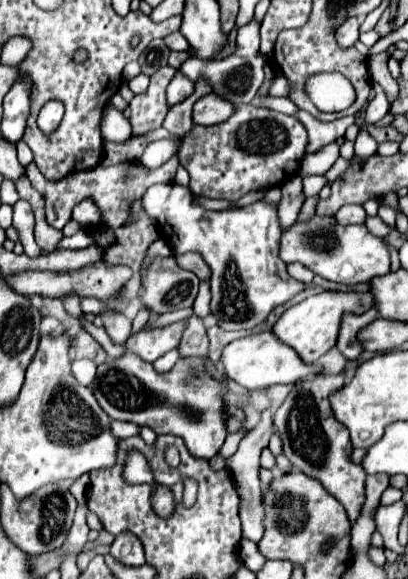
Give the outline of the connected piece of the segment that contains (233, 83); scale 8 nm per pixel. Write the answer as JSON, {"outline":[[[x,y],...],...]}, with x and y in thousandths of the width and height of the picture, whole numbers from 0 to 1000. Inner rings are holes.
{"outline":[[[618,33],[613,40],[603,40],[598,47],[583,50],[583,74],[578,74],[578,88],[559,98],[559,102],[544,102],[544,105],[495,105],[495,102],[456,102],[446,109],[446,116],[436,119],[451,133],[461,136],[480,136],[490,130],[505,130],[505,136],[520,143],[525,150],[525,161],[549,168],[554,174],[574,178],[574,181],[593,181],[593,178],[613,178],[632,154],[642,150],[647,143],[647,109],[652,102],[637,95],[632,88],[632,78],[637,78],[637,40],[627,33]]]}

